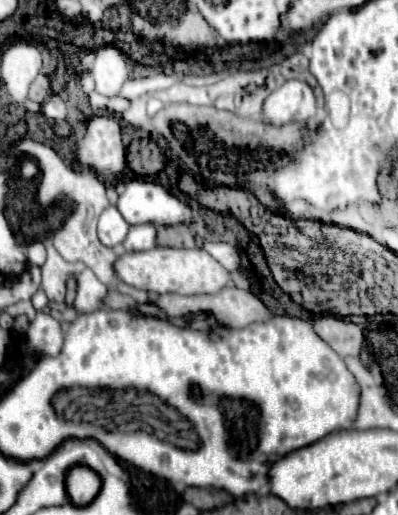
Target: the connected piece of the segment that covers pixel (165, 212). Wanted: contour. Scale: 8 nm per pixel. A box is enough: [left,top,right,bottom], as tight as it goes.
[116,179,196,225]

